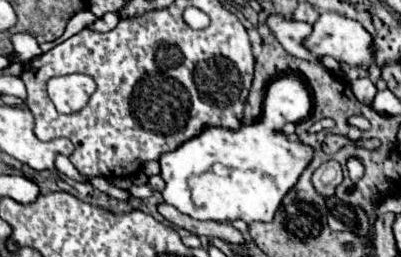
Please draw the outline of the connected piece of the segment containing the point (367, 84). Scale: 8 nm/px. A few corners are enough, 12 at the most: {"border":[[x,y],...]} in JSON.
{"border":[[367,77],[353,79],[351,89],[359,101],[371,105],[375,93]]}

